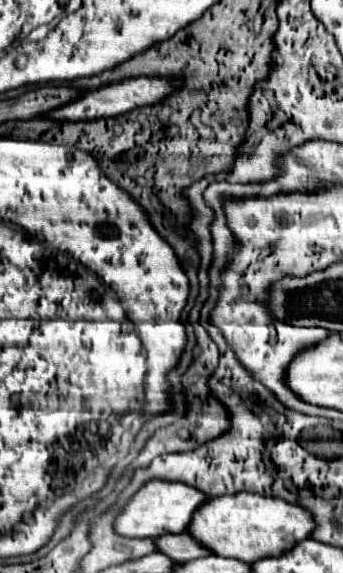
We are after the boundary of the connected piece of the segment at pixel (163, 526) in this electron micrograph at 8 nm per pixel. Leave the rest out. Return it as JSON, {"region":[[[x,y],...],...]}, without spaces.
{"region":[[[149,480],[115,518],[115,528],[127,538],[157,538],[163,534],[187,532],[193,514],[209,502],[209,496],[193,486],[171,480]]]}

